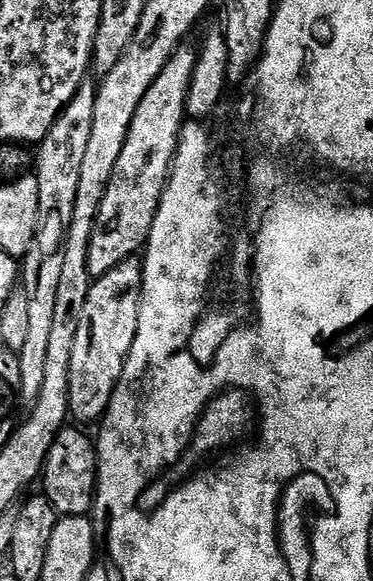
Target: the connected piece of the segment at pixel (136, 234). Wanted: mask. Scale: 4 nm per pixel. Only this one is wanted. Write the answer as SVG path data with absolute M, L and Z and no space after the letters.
M193 45L179 46L177 52L164 64L160 76L156 76L152 88L148 88L144 100L140 100L140 108L136 108L136 116L132 116L132 124L128 128L128 140L124 140L124 148L116 159L116 168L112 168L112 180L108 180L108 188L104 192L100 212L92 228L92 240L88 244L88 272L91 279L104 276L104 272L112 272L116 264L135 257L143 249L146 239L150 237L154 213L157 212L162 194L166 191L166 181L170 178L170 168L174 165L174 153L178 150L178 138L188 118L186 97L197 59Z

